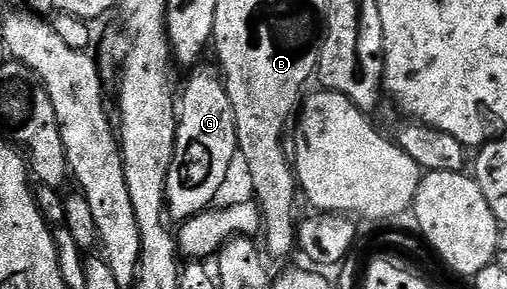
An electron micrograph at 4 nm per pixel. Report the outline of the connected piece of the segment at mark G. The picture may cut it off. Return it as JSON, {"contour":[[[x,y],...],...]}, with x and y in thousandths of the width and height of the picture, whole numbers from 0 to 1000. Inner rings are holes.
{"contour":[[[393,228],[355,329],[345,529],[327,619],[327,727],[337,761],[365,765],[408,727],[438,647],[458,543],[471,519],[460,367],[436,263]]]}

